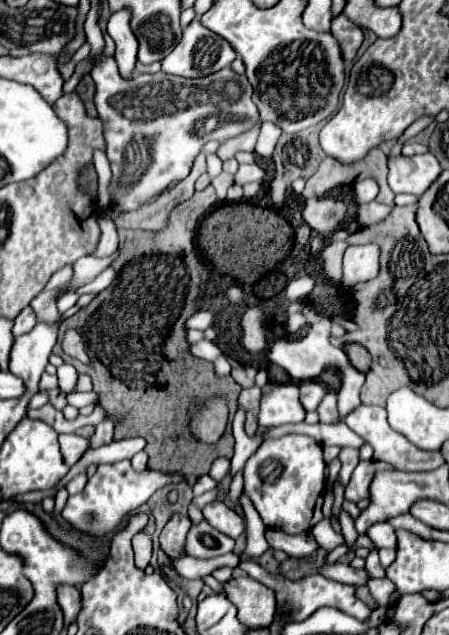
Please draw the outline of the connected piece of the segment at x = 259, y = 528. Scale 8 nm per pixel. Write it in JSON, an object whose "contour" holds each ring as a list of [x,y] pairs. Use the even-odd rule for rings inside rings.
{"contour":[[[241,491],[241,507],[243,507],[243,513],[245,513],[245,519],[247,519],[247,555],[253,555],[253,557],[259,557],[269,545],[267,545],[267,539],[265,539],[265,523],[261,521],[257,509],[253,507],[251,499],[245,495],[245,491]]]}

